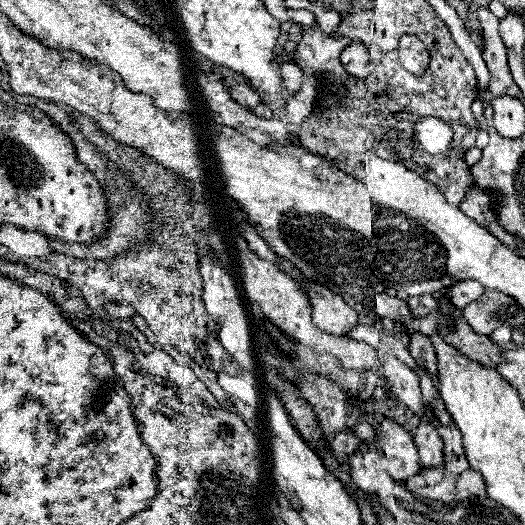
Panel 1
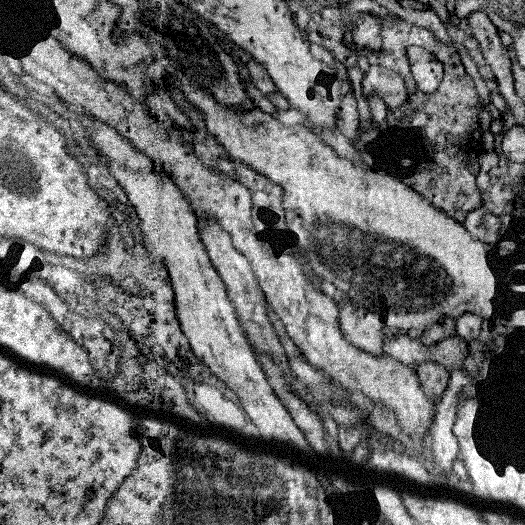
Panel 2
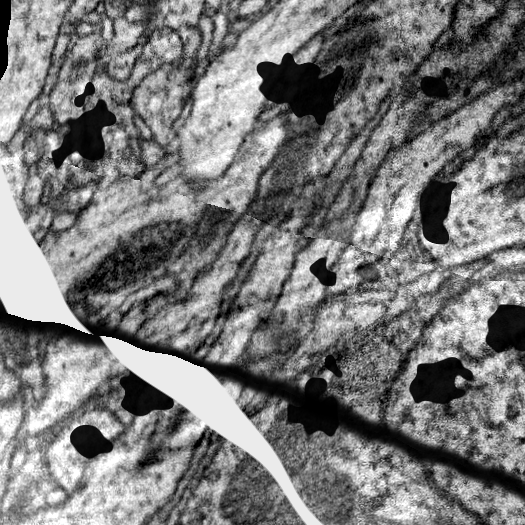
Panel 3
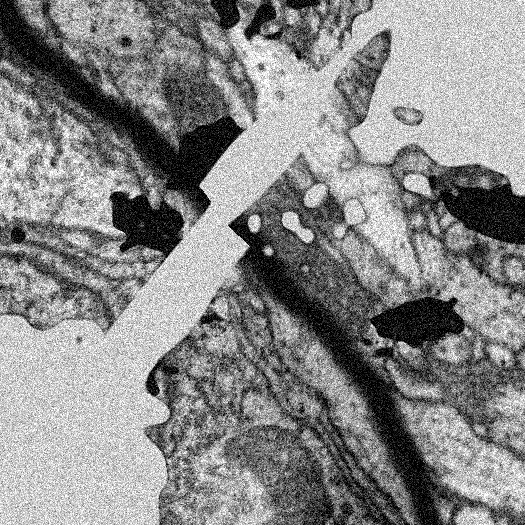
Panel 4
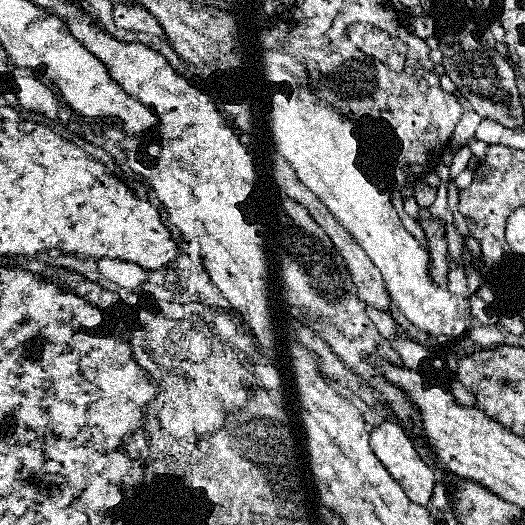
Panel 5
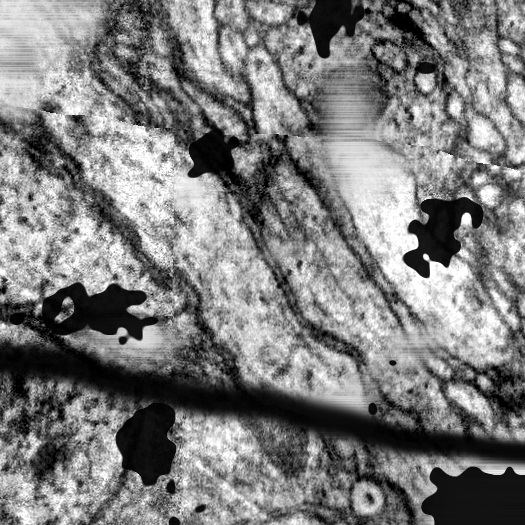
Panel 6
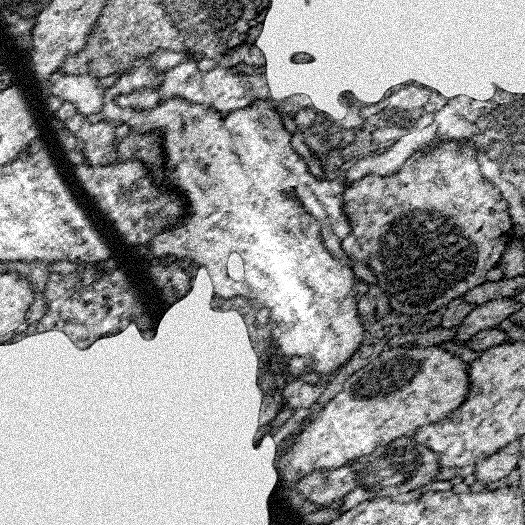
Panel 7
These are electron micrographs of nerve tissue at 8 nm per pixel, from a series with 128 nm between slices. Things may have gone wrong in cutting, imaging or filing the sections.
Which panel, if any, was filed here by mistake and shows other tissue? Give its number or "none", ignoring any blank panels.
7

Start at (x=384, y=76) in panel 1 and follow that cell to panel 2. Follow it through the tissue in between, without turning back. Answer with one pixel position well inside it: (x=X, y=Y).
(x=434, y=143)

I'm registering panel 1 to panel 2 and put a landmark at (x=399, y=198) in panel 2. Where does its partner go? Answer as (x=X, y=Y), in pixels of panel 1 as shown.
(x=387, y=174)

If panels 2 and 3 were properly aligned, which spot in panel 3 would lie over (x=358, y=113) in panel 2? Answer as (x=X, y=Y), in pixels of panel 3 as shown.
(x=188, y=115)

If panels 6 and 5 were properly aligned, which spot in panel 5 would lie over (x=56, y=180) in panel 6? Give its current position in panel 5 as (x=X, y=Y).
(x=72, y=145)

